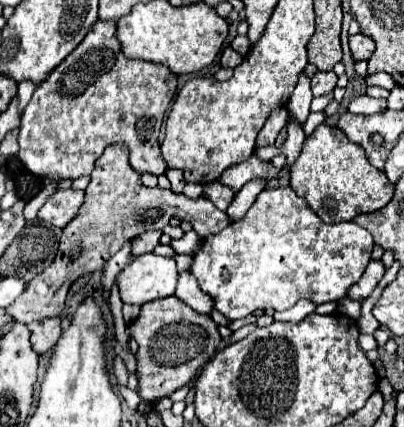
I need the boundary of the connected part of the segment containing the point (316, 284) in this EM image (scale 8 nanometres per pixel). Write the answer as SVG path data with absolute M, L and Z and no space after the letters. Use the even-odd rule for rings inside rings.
M291 186L287 188L265 188L255 204L249 208L239 224L229 224L219 234L207 236L195 254L191 274L197 278L199 288L213 298L213 308L219 310L227 320L237 320L253 314L255 310L287 310L297 300L307 298L315 304L337 302L347 296L347 290L365 272L373 250L373 238L365 228L355 222L339 222L327 226L321 218L301 200Z

